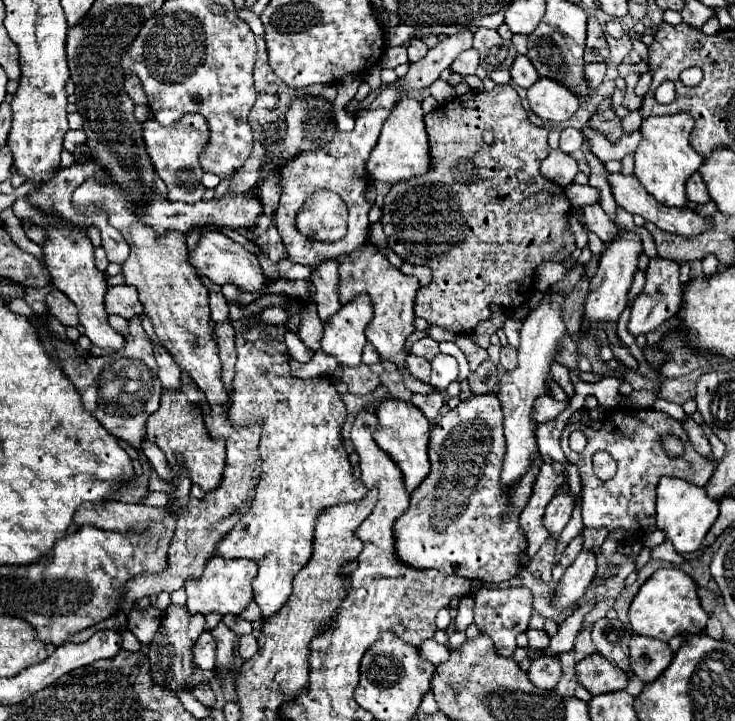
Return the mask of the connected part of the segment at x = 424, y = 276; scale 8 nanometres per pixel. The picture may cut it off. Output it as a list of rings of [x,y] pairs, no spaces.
[[[403,264],[399,270],[401,270],[405,276],[415,276],[415,278],[421,282],[421,286],[427,286],[427,284],[431,282],[431,270],[429,270],[427,266],[411,266],[411,264]]]

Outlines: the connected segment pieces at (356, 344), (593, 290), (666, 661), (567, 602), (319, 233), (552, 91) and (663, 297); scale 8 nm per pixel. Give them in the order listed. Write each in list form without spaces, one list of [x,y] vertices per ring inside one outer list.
[[[367,294],[355,296],[335,316],[331,316],[329,322],[325,324],[325,336],[323,336],[323,342],[321,342],[321,350],[335,356],[341,366],[359,366],[361,364],[361,352],[363,352],[363,348],[367,344],[365,328],[369,326],[371,320],[373,320],[371,298]]]
[[[621,228],[619,236],[607,244],[607,248],[599,260],[599,270],[597,270],[595,278],[591,280],[589,296],[585,302],[585,320],[589,320],[591,330],[595,330],[595,324],[617,322],[619,314],[625,310],[627,294],[629,294],[631,284],[633,284],[633,276],[637,272],[637,260],[641,256],[641,252],[643,252],[641,236],[635,232],[629,232],[625,228]]]
[[[635,634],[629,644],[631,650],[631,670],[643,680],[653,682],[659,674],[671,664],[673,650],[667,642],[655,640],[655,638],[643,638]]]
[[[581,550],[577,560],[565,570],[553,598],[555,608],[569,608],[577,604],[597,572],[597,556],[593,550]]]
[[[317,190],[299,210],[297,230],[315,240],[339,240],[347,232],[347,206],[335,192]]]
[[[539,78],[531,90],[527,90],[529,108],[549,122],[565,122],[575,116],[579,100],[571,90],[565,90],[561,84],[555,84],[547,78]]]
[[[651,260],[649,268],[647,268],[647,284],[643,294],[635,300],[633,308],[631,308],[631,320],[629,320],[629,332],[633,336],[637,334],[647,334],[653,332],[659,324],[663,324],[665,320],[673,318],[679,308],[683,304],[683,286],[679,280],[679,264],[671,262],[671,260]]]

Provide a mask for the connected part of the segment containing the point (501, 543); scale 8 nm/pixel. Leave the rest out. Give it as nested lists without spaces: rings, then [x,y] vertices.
[[[495,394],[473,396],[439,420],[429,438],[431,470],[413,490],[409,508],[393,524],[395,556],[401,564],[455,572],[485,584],[511,580],[519,572],[519,556],[527,550],[519,514],[533,494],[543,460],[537,454],[521,480],[503,490],[499,480],[503,454],[503,412]]]

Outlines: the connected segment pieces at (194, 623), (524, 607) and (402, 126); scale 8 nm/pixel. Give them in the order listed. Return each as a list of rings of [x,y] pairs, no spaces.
[[[175,604],[167,606],[167,610],[163,614],[163,622],[161,622],[155,638],[151,640],[149,654],[147,654],[151,660],[151,674],[153,674],[155,682],[159,682],[163,688],[167,688],[175,694],[179,690],[187,688],[187,682],[193,680],[193,668],[195,668],[195,666],[191,666],[191,648],[203,630],[205,630],[203,614],[191,614],[187,610],[187,606],[175,606]]]
[[[525,586],[509,588],[479,588],[473,594],[473,616],[475,616],[475,626],[479,632],[485,632],[491,636],[495,644],[495,652],[499,656],[511,656],[517,648],[515,636],[519,632],[525,632],[529,628],[529,620],[533,614],[533,595]]]
[[[401,98],[399,104],[391,110],[389,118],[385,120],[379,140],[375,148],[371,150],[371,156],[367,160],[367,172],[373,180],[381,180],[385,184],[395,184],[399,180],[407,180],[411,176],[421,176],[431,168],[431,156],[429,156],[429,140],[425,132],[423,122],[423,110],[421,104],[413,98]]]

